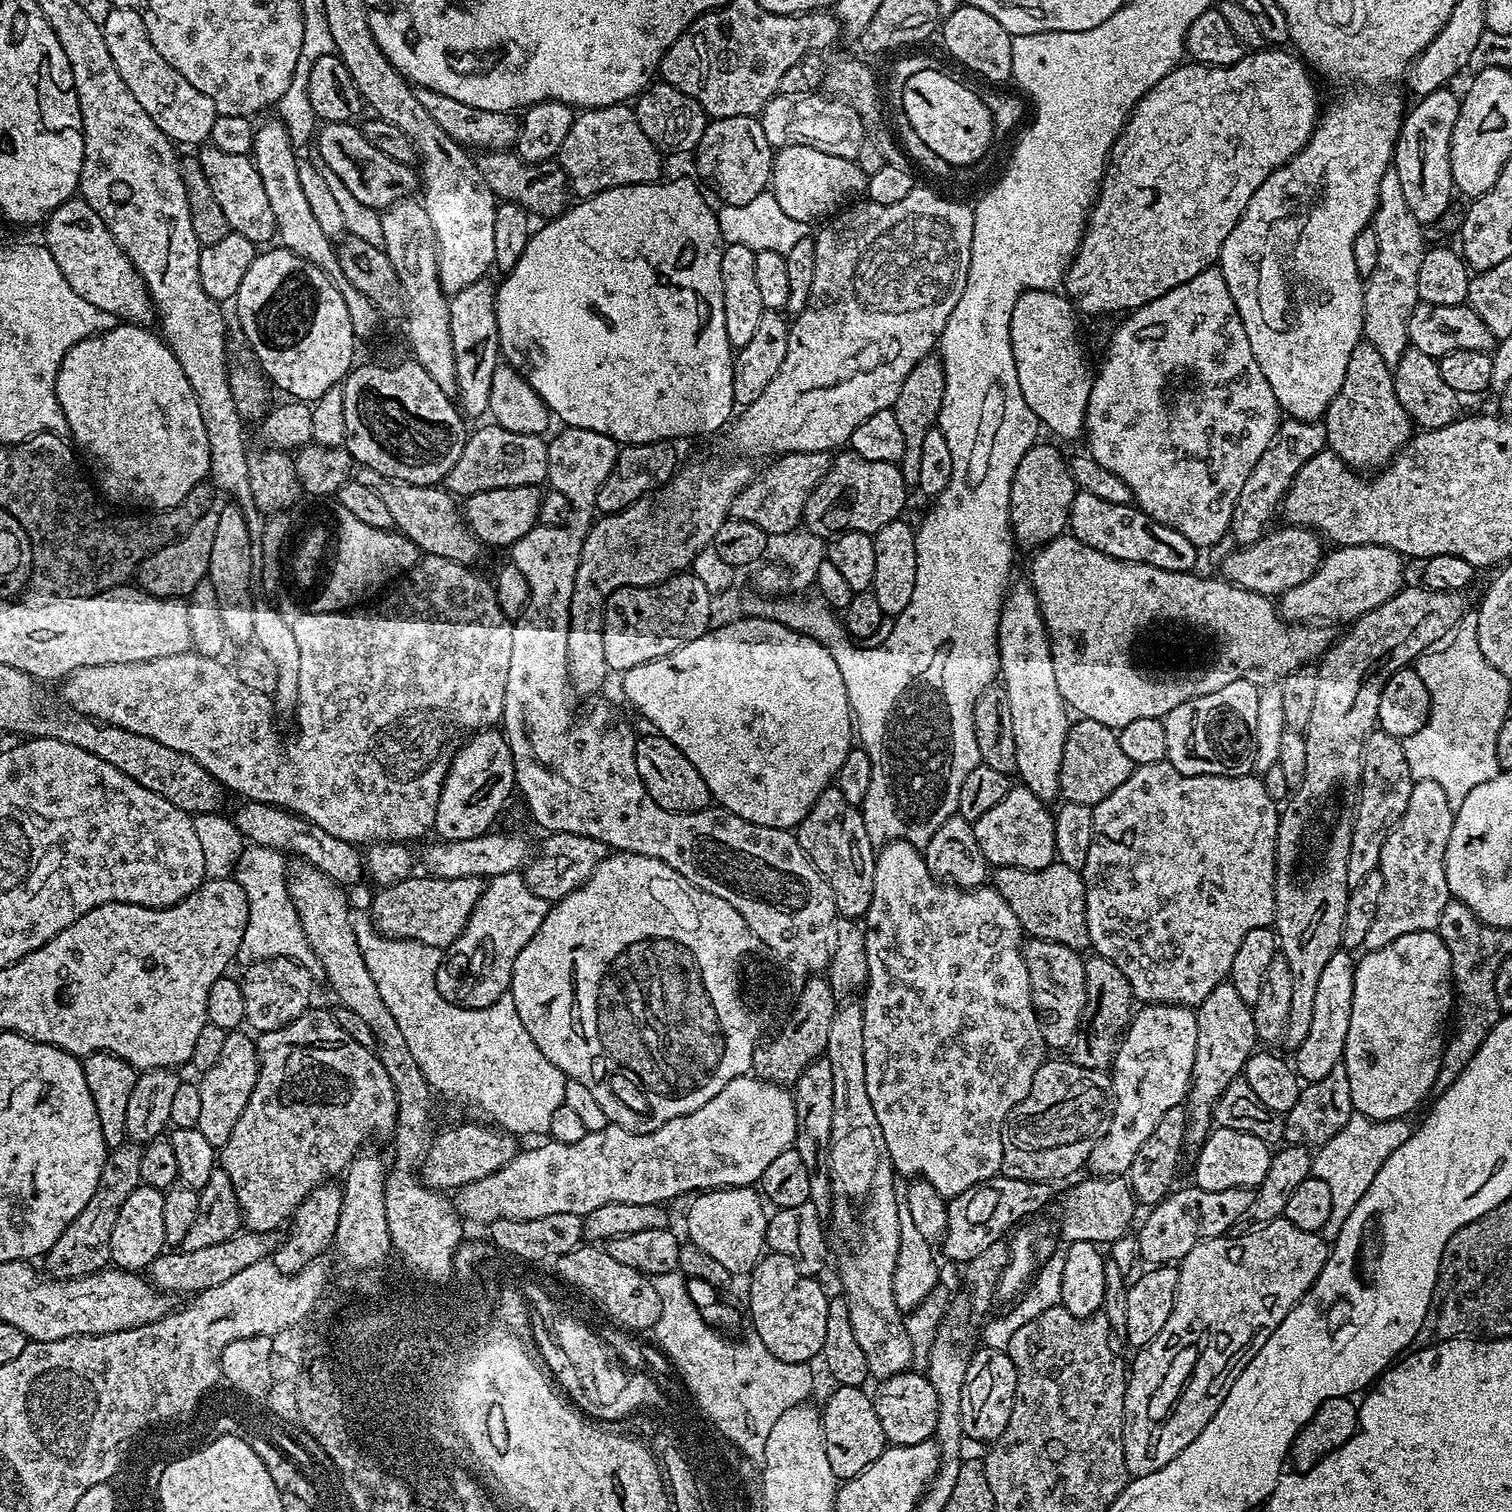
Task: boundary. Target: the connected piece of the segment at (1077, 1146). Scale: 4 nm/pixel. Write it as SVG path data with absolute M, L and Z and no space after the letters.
M1071 1058L1045 1059L1034 1074L1030 1094L1010 1110L1002 1130L1000 1172L1010 1178L1057 1182L1083 1169L1098 1138L1110 1130L1116 1095L1111 1075L1099 1068L1083 1068Z

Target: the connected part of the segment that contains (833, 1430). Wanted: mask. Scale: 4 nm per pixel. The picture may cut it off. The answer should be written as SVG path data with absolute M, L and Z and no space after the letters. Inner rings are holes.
M836 1386L831 1390L828 1401L822 1404L820 1421L830 1470L834 1470L837 1481L843 1482L862 1474L862 1470L884 1452L886 1445L880 1441L882 1422L878 1422L878 1414L874 1414L872 1396L864 1388L854 1386Z

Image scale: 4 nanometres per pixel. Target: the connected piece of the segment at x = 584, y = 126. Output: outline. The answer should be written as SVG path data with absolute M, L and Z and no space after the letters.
M627 103L581 111L562 141L558 163L568 179L568 187L577 197L597 196L618 186L655 184L661 179L659 148L646 138L638 126L635 111Z

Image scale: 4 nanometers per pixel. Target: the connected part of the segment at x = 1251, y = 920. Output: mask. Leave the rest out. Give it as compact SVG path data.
M1162 759L1153 764L1135 765L1130 774L1130 778L1126 778L1126 782L1122 782L1122 786L1118 786L1118 790L1106 794L1106 798L1102 798L1102 802L1095 804L1092 813L1094 814L1094 842L1090 842L1090 858L1086 858L1086 866L1082 870L1084 889L1086 890L1086 926L1088 927L1089 945L1094 949L1095 955L1114 962L1114 966L1118 966L1118 970L1122 970L1122 974L1126 974L1126 982L1130 982L1130 990L1137 1001L1147 1002L1149 1004L1187 1004L1189 1006L1198 1006L1204 1001L1206 994L1210 994L1210 990L1214 990L1214 986L1225 983L1231 977L1232 967L1234 966L1234 954L1238 954L1238 946L1242 946L1242 938L1246 938L1246 934L1250 934L1250 930L1269 927L1275 921L1276 839L1278 838L1281 813L1278 802L1274 798L1270 798L1270 794L1266 792L1263 779L1259 775L1187 776L1178 770L1174 770L1174 766L1169 764L1167 759Z

